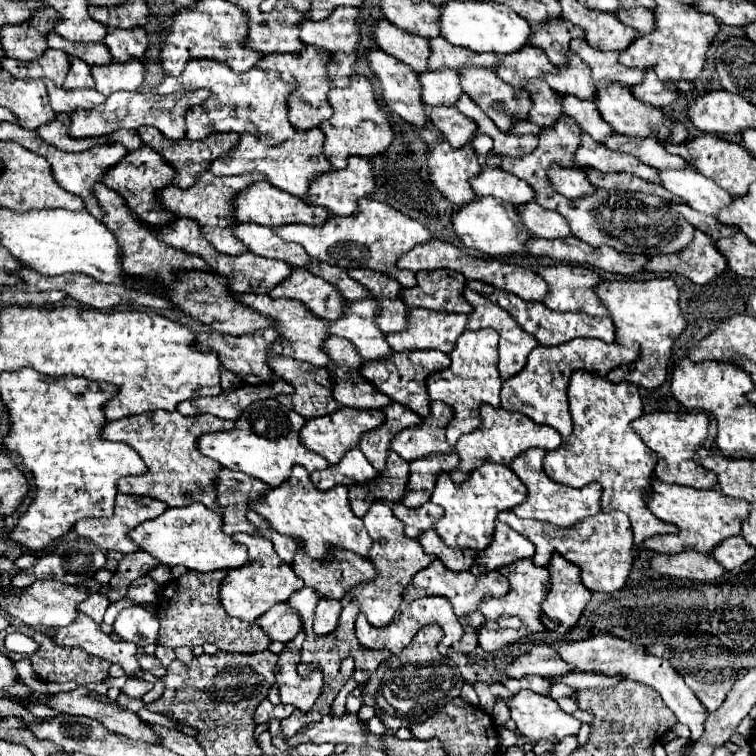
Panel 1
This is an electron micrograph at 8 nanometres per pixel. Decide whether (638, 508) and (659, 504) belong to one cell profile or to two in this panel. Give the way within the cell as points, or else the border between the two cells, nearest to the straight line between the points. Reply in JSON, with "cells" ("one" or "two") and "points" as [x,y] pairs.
{"cells":"two","points":[[676,527],[667,521],[662,521],[662,519],[656,517],[650,511],[647,496],[652,492],[652,483],[655,478]]}

